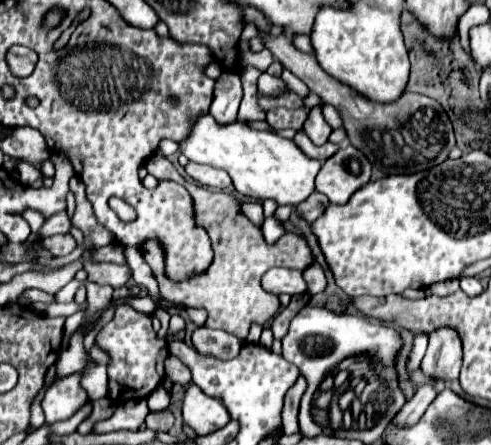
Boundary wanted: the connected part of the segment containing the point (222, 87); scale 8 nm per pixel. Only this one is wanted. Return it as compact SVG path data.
M223 72L215 80L215 92L209 112L215 116L219 124L231 124L237 118L239 102L243 98L241 78L237 72Z

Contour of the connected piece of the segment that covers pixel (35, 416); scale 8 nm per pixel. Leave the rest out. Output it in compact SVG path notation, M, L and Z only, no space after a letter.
M41 390L39 392L39 396L35 398L35 402L33 402L33 414L31 414L31 426L43 426L43 410L41 410L41 400L43 400L43 394L45 394L45 390Z

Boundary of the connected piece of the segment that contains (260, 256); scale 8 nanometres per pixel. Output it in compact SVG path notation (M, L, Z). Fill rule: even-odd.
M153 154L149 162L145 164L147 172L159 180L175 180L183 184L191 198L193 198L193 214L195 214L195 224L203 226L203 230L209 234L215 258L211 266L201 272L193 274L187 280L175 282L167 278L165 274L165 252L163 246L157 240L145 240L141 244L141 252L145 262L151 266L153 276L159 282L159 290L167 300L181 302L191 308L203 308L209 314L209 324L207 328L221 328L239 340L245 340L249 334L251 322L265 324L269 318L273 318L279 310L279 298L275 294L267 294L261 288L261 276L275 266L283 268L297 268L305 270L311 264L311 250L299 234L285 232L275 244L267 244L263 238L263 232L259 226L255 226L241 210L241 202L225 192L211 192L205 190L193 182L187 182L175 166L161 154Z

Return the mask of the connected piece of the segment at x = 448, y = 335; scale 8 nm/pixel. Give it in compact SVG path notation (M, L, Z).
M437 328L429 334L429 348L421 362L425 376L435 376L439 380L459 378L463 356L463 344L455 328Z

